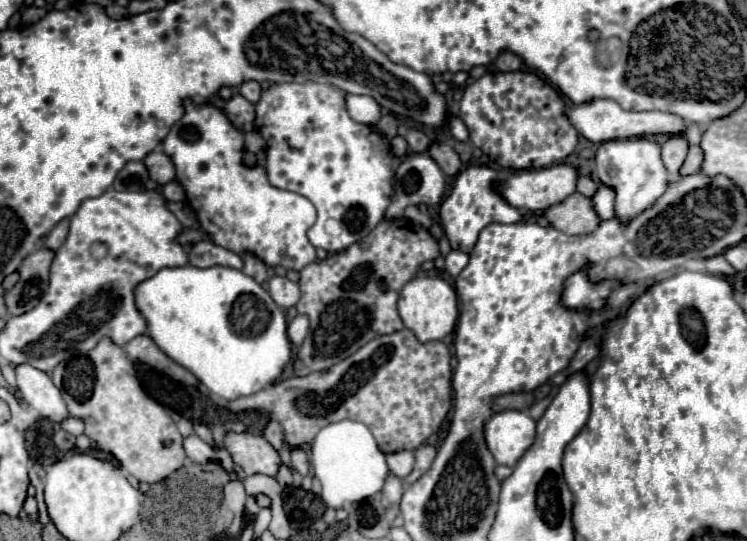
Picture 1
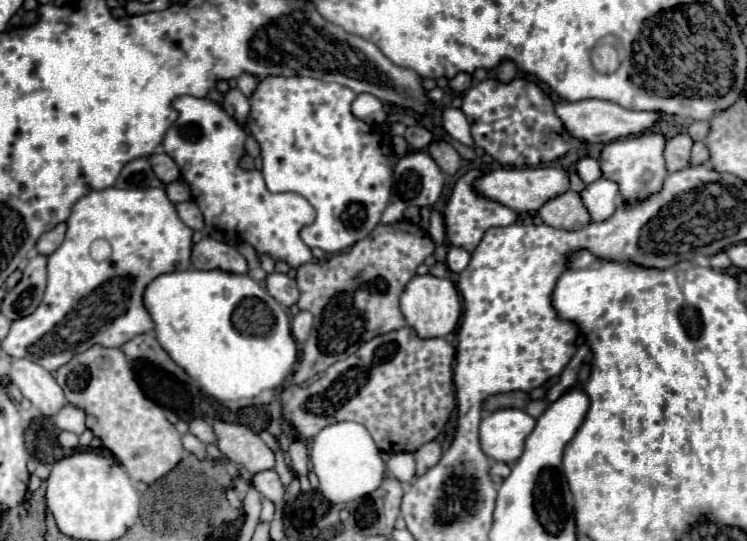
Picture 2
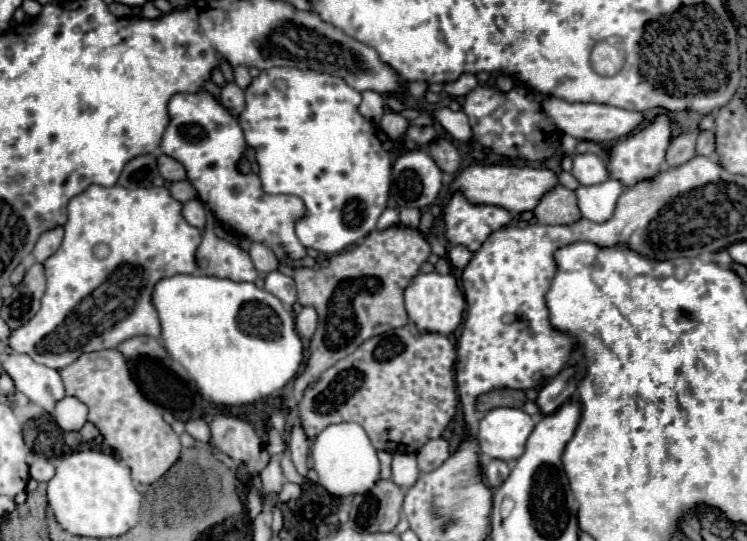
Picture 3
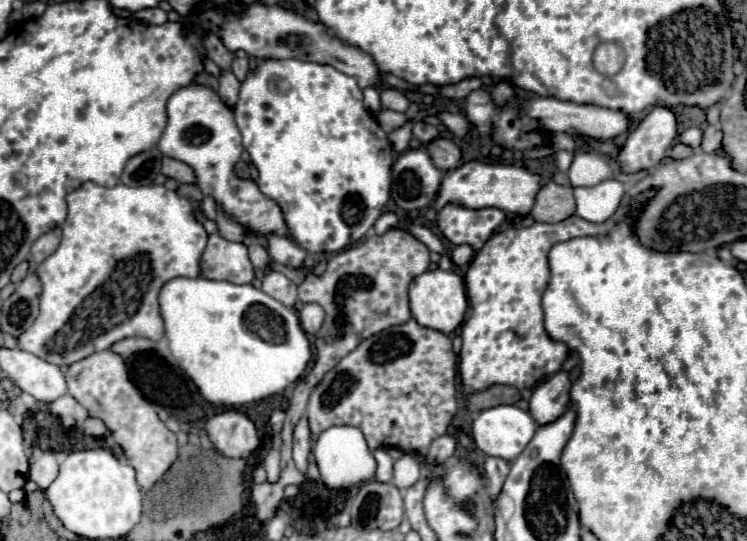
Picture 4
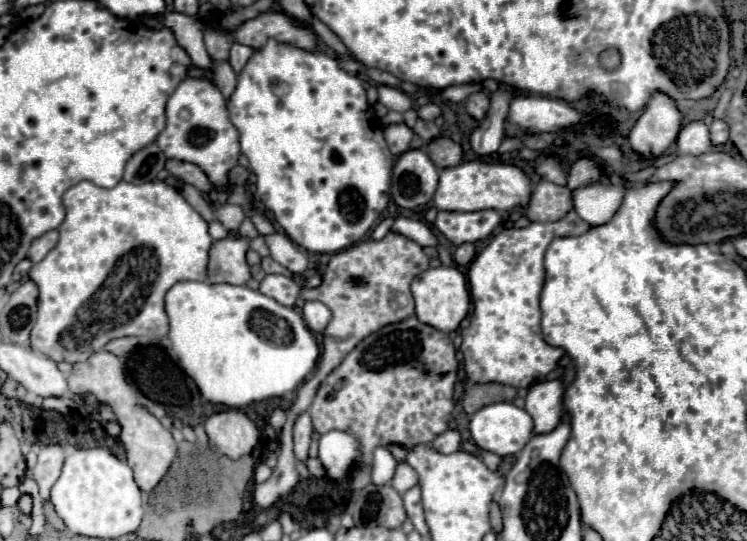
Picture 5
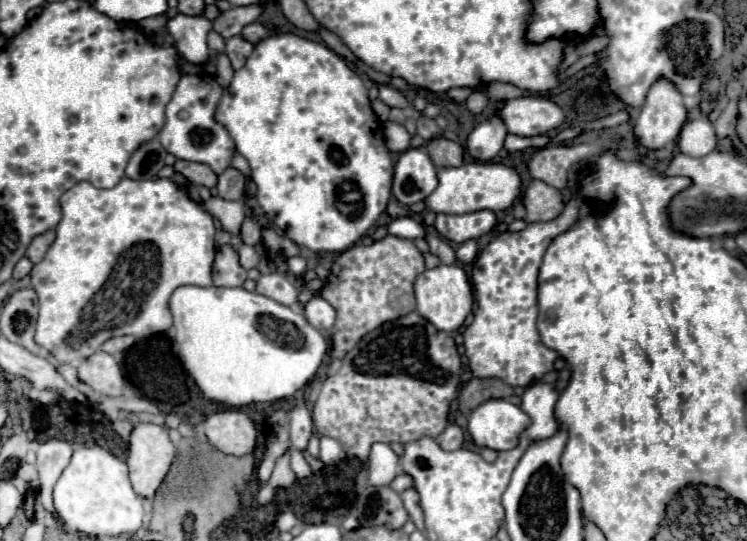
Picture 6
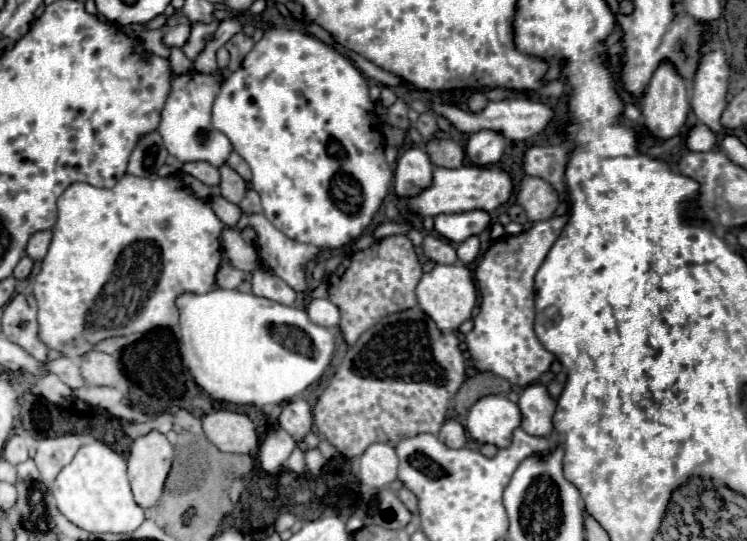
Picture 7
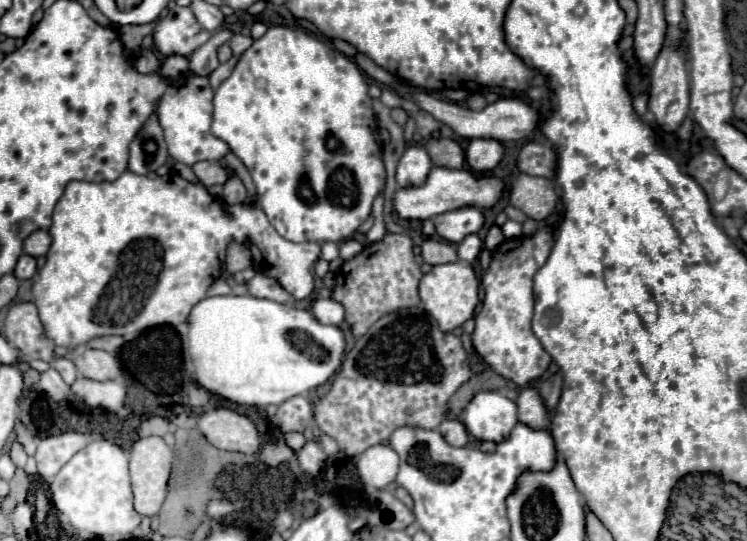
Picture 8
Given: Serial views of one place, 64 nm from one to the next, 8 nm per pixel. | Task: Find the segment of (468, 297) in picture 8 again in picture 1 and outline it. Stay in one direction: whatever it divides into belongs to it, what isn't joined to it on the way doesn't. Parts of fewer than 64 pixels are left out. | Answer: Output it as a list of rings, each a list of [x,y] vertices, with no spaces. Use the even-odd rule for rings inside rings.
[[[416,276],[402,288],[400,298],[398,298],[398,312],[400,312],[404,326],[412,330],[420,342],[442,340],[444,336],[452,334],[456,328],[458,296],[444,278]]]

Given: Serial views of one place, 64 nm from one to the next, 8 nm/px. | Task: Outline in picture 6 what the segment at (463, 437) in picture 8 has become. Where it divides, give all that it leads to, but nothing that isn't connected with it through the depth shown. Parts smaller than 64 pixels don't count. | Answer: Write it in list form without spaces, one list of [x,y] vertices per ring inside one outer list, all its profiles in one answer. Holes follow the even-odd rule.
[[[448,424],[444,428],[444,432],[436,438],[436,442],[444,448],[444,450],[458,450],[462,448],[462,442],[464,442],[464,432],[458,424]]]

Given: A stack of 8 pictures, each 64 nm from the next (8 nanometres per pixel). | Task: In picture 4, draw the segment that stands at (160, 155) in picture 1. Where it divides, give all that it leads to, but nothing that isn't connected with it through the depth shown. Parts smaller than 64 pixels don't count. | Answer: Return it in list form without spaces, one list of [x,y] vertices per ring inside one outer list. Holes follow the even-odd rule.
[[[164,158],[162,160],[162,172],[164,172],[164,176],[178,180],[180,184],[194,184],[196,186],[196,174],[192,172],[192,168],[188,164],[184,164],[180,160]]]

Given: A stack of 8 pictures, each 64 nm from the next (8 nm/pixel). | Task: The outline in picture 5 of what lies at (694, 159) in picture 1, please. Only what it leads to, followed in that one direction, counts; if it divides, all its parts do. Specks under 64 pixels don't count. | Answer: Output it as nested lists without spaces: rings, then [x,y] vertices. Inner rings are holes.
[[[714,120],[714,122],[710,124],[710,138],[712,138],[712,144],[716,144],[716,146],[728,142],[728,138],[730,138],[730,128],[728,128],[726,120]]]

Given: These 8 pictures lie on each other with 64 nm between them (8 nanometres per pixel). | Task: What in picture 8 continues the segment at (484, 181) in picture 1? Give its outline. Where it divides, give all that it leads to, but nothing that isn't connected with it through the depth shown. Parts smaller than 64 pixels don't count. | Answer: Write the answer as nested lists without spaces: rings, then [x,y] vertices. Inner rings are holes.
[[[462,206],[450,212],[444,212],[442,216],[432,218],[436,232],[440,238],[448,242],[460,242],[464,236],[478,232],[484,224],[484,216],[476,206]]]

